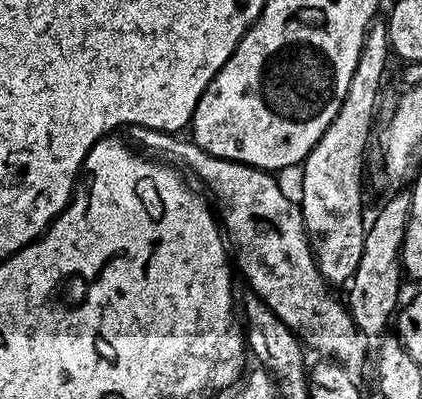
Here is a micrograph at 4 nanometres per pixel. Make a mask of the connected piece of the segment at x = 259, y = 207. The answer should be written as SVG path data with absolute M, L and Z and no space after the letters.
M138 126L132 127L130 132L130 139L136 145L144 144L139 146L148 153L166 158L182 166L188 173L195 172L196 178L204 184L202 187L208 193L211 191L219 196L219 204L223 207L221 224L233 249L238 275L240 272L247 279L251 287L248 289L262 298L265 306L269 306L269 310L273 310L273 314L277 314L285 326L302 337L308 349L316 348L320 357L330 358L348 370L361 367L367 356L368 341L353 322L346 303L330 292L332 289L319 272L311 250L300 205L283 193L282 186L275 181L278 179L260 168L217 158L201 150L194 140L174 132L159 132L155 128Z

